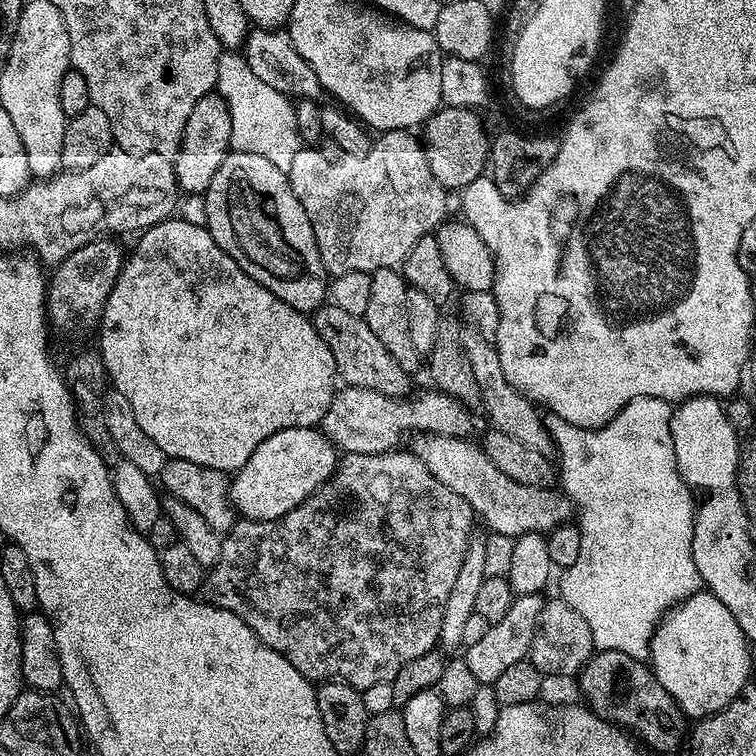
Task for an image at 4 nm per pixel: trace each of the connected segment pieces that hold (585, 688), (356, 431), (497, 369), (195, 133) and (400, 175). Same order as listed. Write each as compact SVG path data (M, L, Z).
M596 650L580 669L579 680L586 707L600 719L627 730L637 741L645 740L656 752L672 752L679 744L681 747L685 743L690 732L689 717L685 716L674 698L662 690L645 661L630 658L630 654L622 654L618 650Z
M344 386L330 402L319 427L324 437L344 454L382 454L399 449L407 428L417 428L415 431L420 434L471 437L473 413L444 392L427 391L417 391L407 398L401 398L383 396L365 388Z
M464 326L460 329L460 341L464 347L464 353L470 362L470 367L474 373L474 378L478 381L478 390L480 391L480 408L482 412L488 415L488 420L493 429L501 431L502 434L508 434L512 438L518 439L525 446L530 446L533 450L538 450L548 454L553 451L554 445L551 435L546 431L545 425L540 424L540 420L536 417L538 413L537 407L528 399L527 395L518 390L514 390L514 386L510 386L510 382L506 382L506 378L502 374L502 362L498 358L498 350L493 341L487 340L477 328Z
M209 94L198 98L194 110L190 110L190 118L186 118L186 130L180 139L180 147L174 153L177 189L181 193L203 194L210 186L214 174L218 174L218 166L222 166L222 162L228 157L233 147L232 139L234 133L230 126L230 110L223 96Z
M408 128L394 129L375 137L372 148L361 156L345 156L338 162L329 162L312 146L301 147L290 162L288 181L314 226L314 238L318 254L329 277L351 272L373 273L379 268L396 268L403 265L406 254L410 254L414 242L423 236L431 236L449 215L446 206L448 192L430 174L424 146L419 135Z

